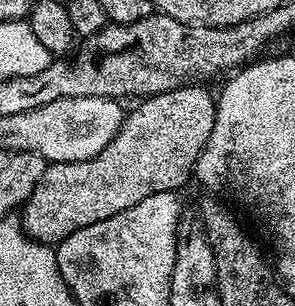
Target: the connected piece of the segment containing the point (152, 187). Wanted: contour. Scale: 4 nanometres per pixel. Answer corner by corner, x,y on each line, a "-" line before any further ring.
189,83
178,89
171,89
165,93
159,93
153,97
145,97
139,102
140,109
136,109
127,114
124,123
118,135
109,145
106,146
98,155
94,155
85,161
54,161
45,164
44,174
39,183
34,187
34,191
28,197
22,206
22,212
19,214
18,220
24,227
24,232
34,240
40,241
43,245
57,246
61,241
65,241
70,235
74,235
74,231
78,231
82,227
90,227
90,223
102,223
102,219
110,219
114,215
118,215
122,211
126,211
130,207
134,207
138,203
142,203
142,199
150,199
150,195
158,195
159,193
176,193
189,180
193,180
196,172
196,164
198,163
198,155
202,155
202,151
206,147
206,143
210,139
210,131
214,131
214,119
216,118
216,97
208,94
203,89
203,84

